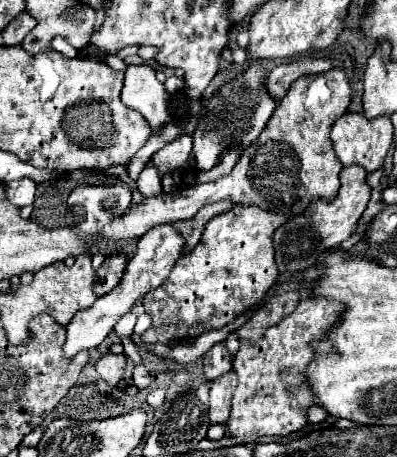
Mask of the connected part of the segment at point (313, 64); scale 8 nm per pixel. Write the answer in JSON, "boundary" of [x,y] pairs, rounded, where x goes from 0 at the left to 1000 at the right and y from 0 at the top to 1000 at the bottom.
{"boundary":[[[768,123],[768,127],[748,127],[733,136],[713,136],[703,144],[693,144],[678,158],[673,171],[673,197],[693,219],[708,219],[728,188],[768,162],[798,162],[798,158],[824,158],[829,149],[839,149],[834,127],[814,123],[814,127],[788,127],[788,123]]]}

